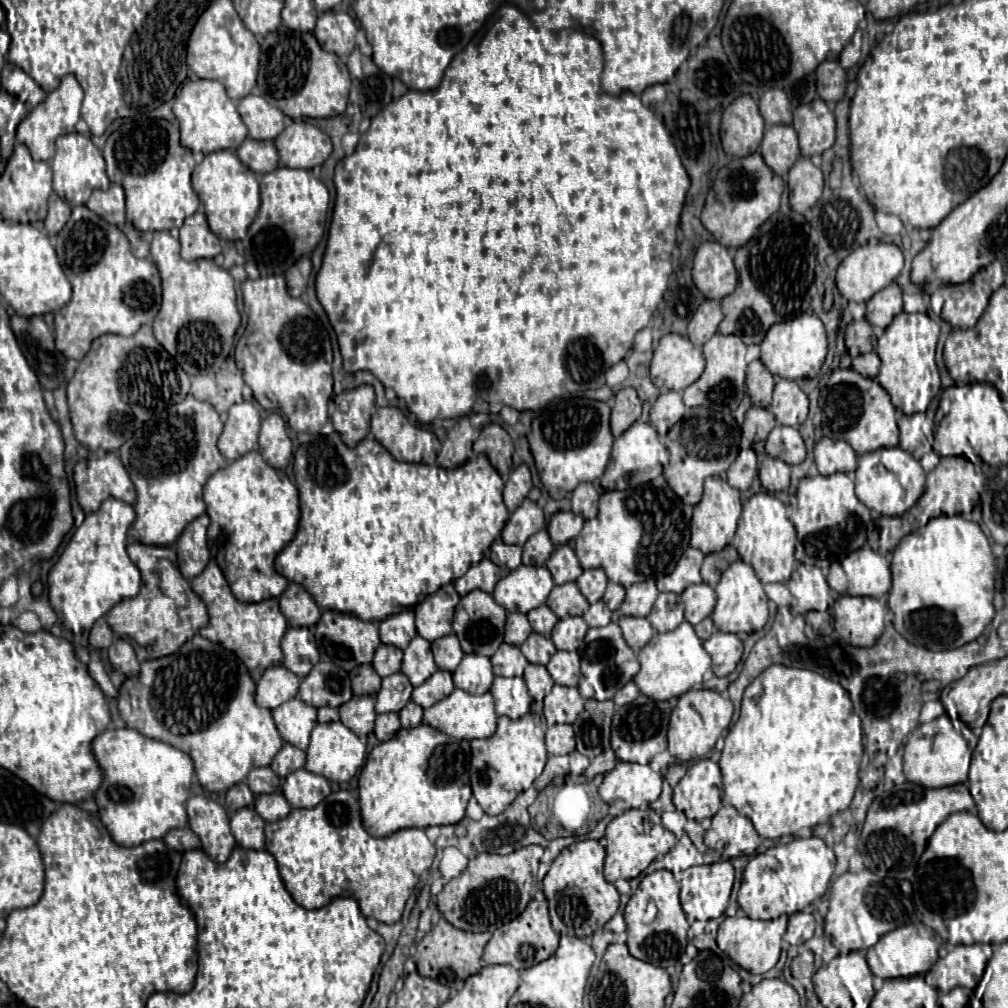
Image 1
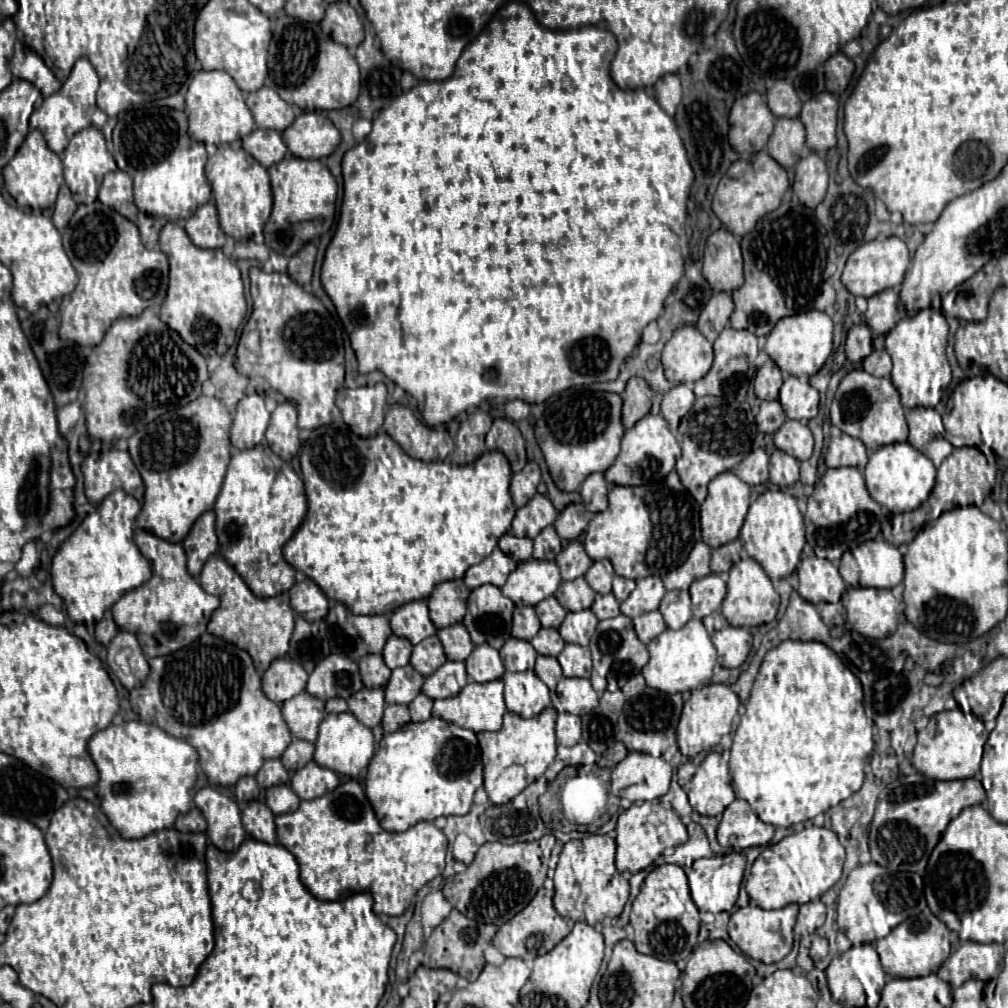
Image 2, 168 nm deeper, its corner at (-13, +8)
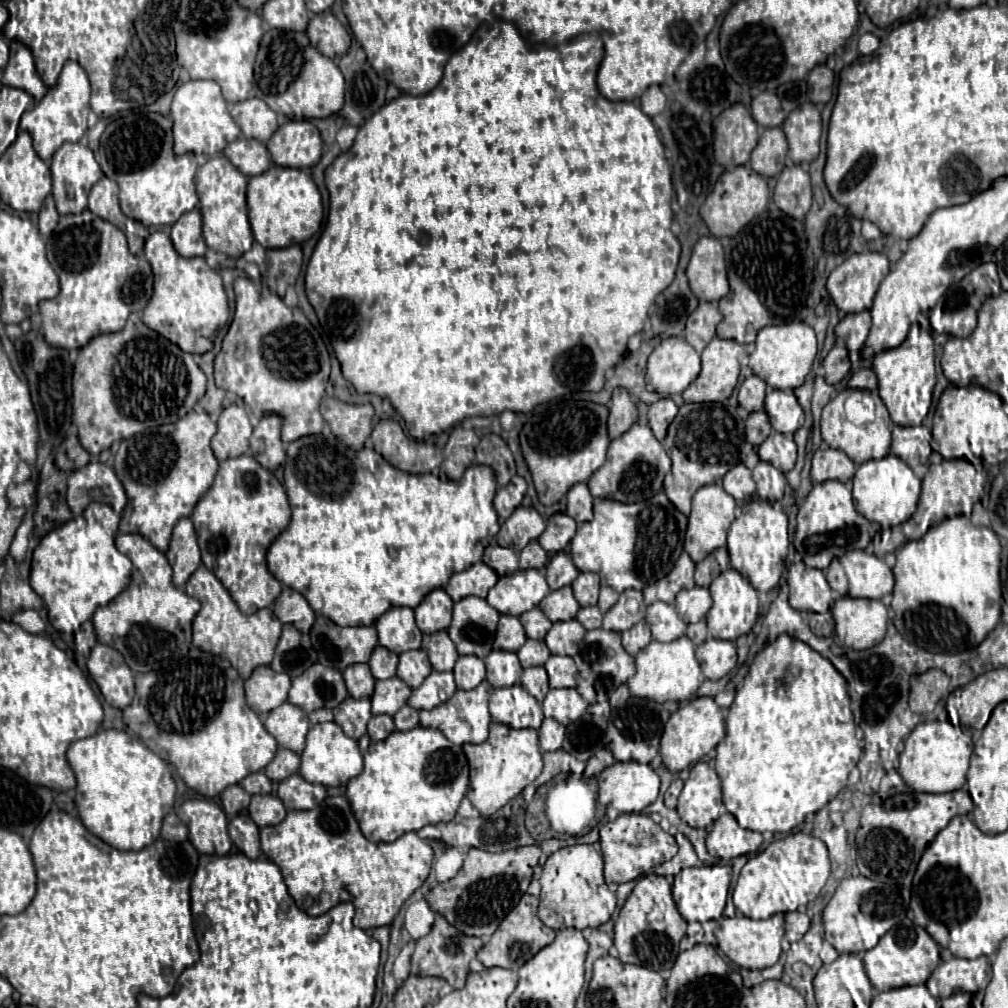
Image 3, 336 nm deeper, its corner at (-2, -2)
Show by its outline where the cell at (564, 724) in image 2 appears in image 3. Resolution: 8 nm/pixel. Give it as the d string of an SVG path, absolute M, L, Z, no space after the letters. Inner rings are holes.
M546 718L538 730L540 734L540 746L542 750L546 752L552 752L552 750L558 750L562 748L562 742L564 742L564 732L566 728L562 724L558 724L556 720L550 720Z

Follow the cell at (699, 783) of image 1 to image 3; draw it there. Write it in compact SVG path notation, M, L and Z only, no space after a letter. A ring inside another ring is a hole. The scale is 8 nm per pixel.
M715 760L698 762L690 770L680 798L678 814L692 828L708 828L724 812Z

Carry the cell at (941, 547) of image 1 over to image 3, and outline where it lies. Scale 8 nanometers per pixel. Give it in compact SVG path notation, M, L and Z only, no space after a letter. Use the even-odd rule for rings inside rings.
M956 516L896 552L894 626L908 642L928 652L956 654L976 648L994 630L1002 600L998 538L992 528L980 528L966 516Z

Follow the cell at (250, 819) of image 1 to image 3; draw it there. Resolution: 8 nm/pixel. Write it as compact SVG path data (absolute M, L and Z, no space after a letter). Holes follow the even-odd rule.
M240 814L236 818L230 820L228 824L228 834L230 840L236 844L236 848L240 852L244 852L246 856L250 856L252 860L260 858L260 836L258 836L258 826L254 824L254 820L248 814Z

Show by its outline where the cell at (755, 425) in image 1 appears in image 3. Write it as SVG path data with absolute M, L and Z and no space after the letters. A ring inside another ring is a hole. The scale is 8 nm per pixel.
M764 410L752 412L748 416L748 420L746 420L746 440L750 444L760 446L768 438L770 432L772 432L772 428L770 428L770 422L768 422L768 416L766 416Z

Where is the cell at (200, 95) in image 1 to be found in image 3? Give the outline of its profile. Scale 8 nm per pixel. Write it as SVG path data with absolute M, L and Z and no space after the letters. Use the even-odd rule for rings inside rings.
M190 80L186 84L182 84L176 94L174 94L174 100L172 100L172 110L170 110L170 118L174 120L174 152L176 154L186 154L186 152L192 152L192 154L206 154L206 156L214 156L218 152L222 152L226 148L226 144L234 142L238 136L250 138L250 136L244 136L242 130L238 128L238 124L232 120L230 112L228 112L228 104L222 96L222 90L216 82L212 80Z

